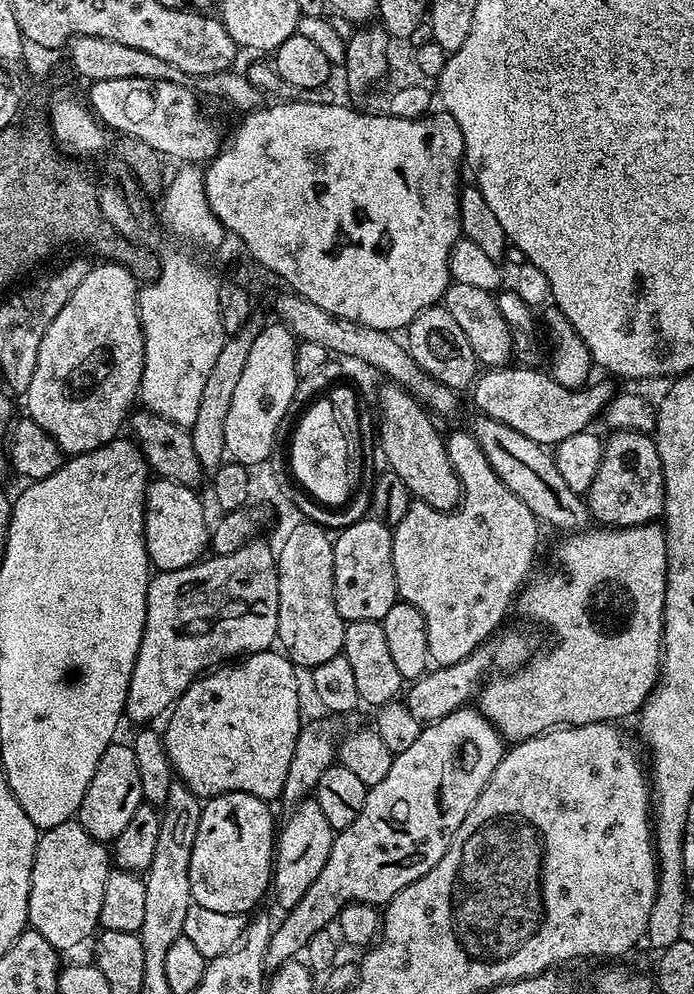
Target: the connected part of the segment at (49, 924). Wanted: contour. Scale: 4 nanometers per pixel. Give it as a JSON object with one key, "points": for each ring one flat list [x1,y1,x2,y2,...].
{"points":[[75,819,39,833,30,882,28,922,52,948,76,948,97,931,102,894,110,871,110,852,104,848,107,847]]}

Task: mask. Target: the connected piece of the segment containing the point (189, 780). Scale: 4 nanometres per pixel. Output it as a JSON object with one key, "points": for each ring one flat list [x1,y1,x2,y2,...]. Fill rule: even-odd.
{"points":[[280,650,253,652,239,662,201,675,180,695,167,717,168,729,162,732,164,746,173,769,184,775,181,776,183,783,195,796,211,798,223,792,249,792,259,800,272,802,284,791,280,780,286,782,290,758,294,758,294,746,302,727,300,715,302,709,292,661]]}

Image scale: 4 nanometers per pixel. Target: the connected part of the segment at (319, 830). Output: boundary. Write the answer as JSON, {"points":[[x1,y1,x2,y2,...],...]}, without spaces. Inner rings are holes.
{"points":[[305,799,293,812,296,813,289,818,281,834,279,831,278,841,274,846,274,867,270,885,271,891,276,891,276,900,284,910,298,906,298,902,302,902,302,894,306,894,306,890,314,886,314,878,322,874,322,866,326,866,326,858,330,858,334,835,330,822,326,822,326,814,322,814,315,799]]}

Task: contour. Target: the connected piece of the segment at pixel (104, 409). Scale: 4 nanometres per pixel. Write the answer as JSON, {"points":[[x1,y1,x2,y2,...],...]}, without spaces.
{"points":[[109,263,85,271,82,282,60,307,54,322,48,324,27,379,27,415,38,422,38,426,54,438,61,452,69,457,103,448,119,437,116,435,129,419,131,404,137,403,144,373,144,329,140,322,138,283,123,265]]}

